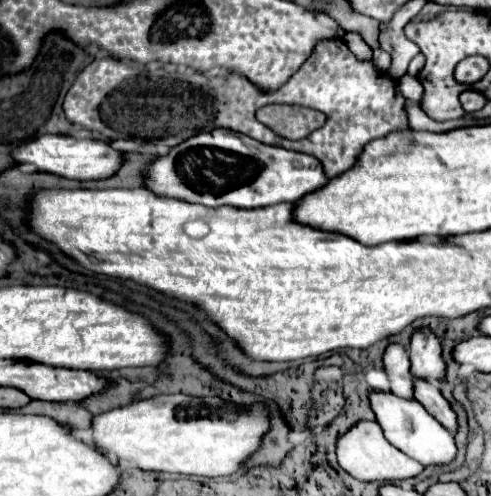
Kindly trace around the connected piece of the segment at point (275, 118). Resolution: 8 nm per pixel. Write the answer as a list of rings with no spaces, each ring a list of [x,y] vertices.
[[[269,104],[257,110],[257,118],[279,136],[291,140],[305,138],[325,122],[325,116],[319,110],[291,104]]]

